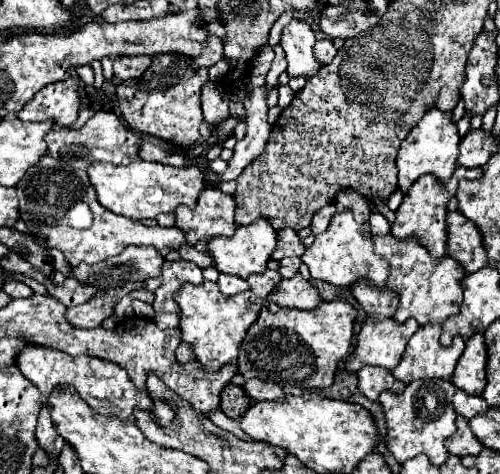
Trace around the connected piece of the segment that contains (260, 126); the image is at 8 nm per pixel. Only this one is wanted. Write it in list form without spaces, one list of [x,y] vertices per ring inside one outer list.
[[[259,86],[257,90],[251,90],[247,98],[243,100],[245,104],[245,124],[247,124],[247,134],[243,140],[237,142],[235,154],[229,160],[229,168],[221,174],[221,180],[235,180],[243,168],[253,162],[257,154],[263,152],[269,134],[271,134],[271,124],[267,122],[267,86]]]

